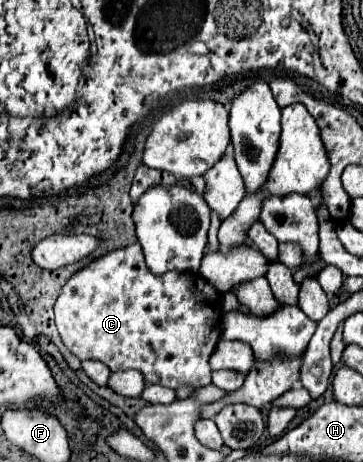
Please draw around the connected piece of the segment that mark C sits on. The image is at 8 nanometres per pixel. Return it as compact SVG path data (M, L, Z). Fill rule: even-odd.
M134 243L134 245L126 245L126 247L120 247L120 249L114 249L98 259L94 259L92 263L88 263L86 267L82 267L80 271L76 271L68 281L66 285L60 289L60 295L58 295L58 301L54 305L54 313L56 313L56 327L58 327L58 333L62 337L62 343L80 359L96 359L96 361L102 361L104 365L108 365L110 371L120 371L120 369L136 369L144 375L144 381L146 383L158 383L158 385L164 385L164 387L170 387L170 389L178 389L180 385L192 385L192 387L206 387L210 385L210 355L222 335L222 293L216 291L210 283L206 283L206 279L198 277L198 275L190 275L190 273L178 273L178 271L168 271L164 275L154 275L148 271L146 263L144 263L144 255L142 255L142 247L140 243Z

